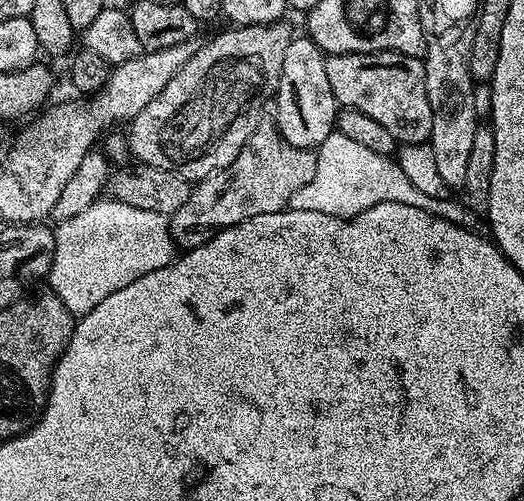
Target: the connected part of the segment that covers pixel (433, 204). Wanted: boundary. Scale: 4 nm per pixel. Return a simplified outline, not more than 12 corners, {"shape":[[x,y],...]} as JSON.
{"shape":[[334,131],[292,208],[352,219],[381,202],[452,216],[396,160]]}

